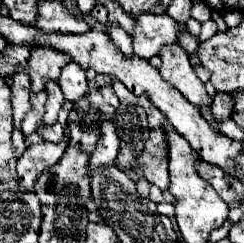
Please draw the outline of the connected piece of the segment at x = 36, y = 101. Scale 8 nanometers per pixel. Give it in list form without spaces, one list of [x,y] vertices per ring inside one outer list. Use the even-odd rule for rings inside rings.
[[[42,91],[40,95],[32,95],[30,97],[30,111],[26,113],[24,121],[22,121],[22,133],[28,137],[30,133],[34,133],[40,123],[42,123],[42,117],[44,117],[44,103],[46,103],[46,93]]]

